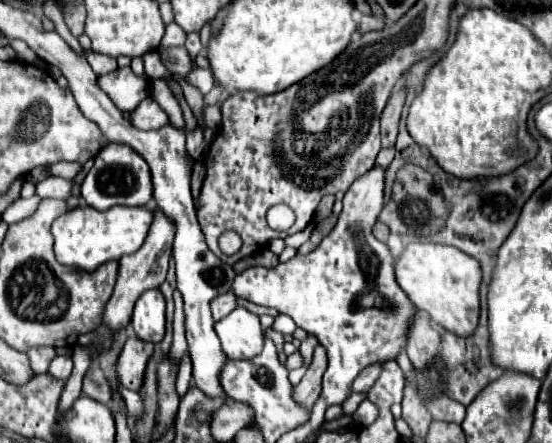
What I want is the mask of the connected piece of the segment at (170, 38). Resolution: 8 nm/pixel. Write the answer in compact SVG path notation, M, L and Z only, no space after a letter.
M169 23L163 35L161 47L173 47L173 45L183 45L183 43L185 43L185 31L177 23Z

